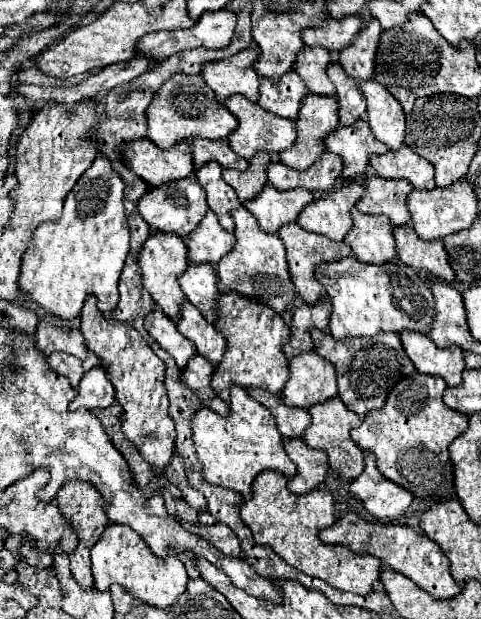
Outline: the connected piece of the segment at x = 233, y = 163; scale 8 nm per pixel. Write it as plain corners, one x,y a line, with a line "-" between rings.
190,139
190,147
192,147
192,161
194,161
194,169
196,171
208,161
218,161
222,167
232,167
232,169
248,167
248,161
240,159
228,147
228,141
224,141
224,139
216,139
216,141

